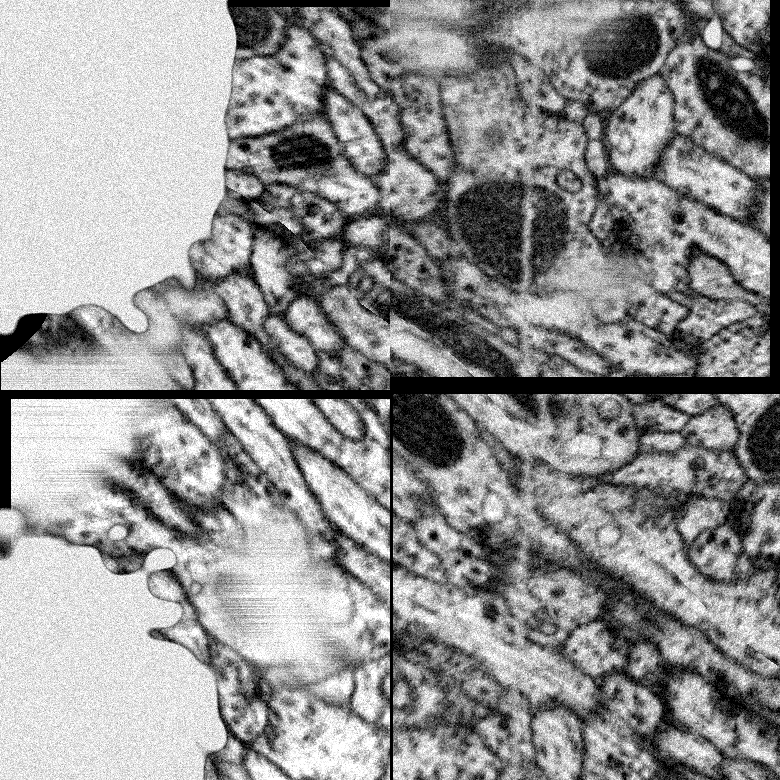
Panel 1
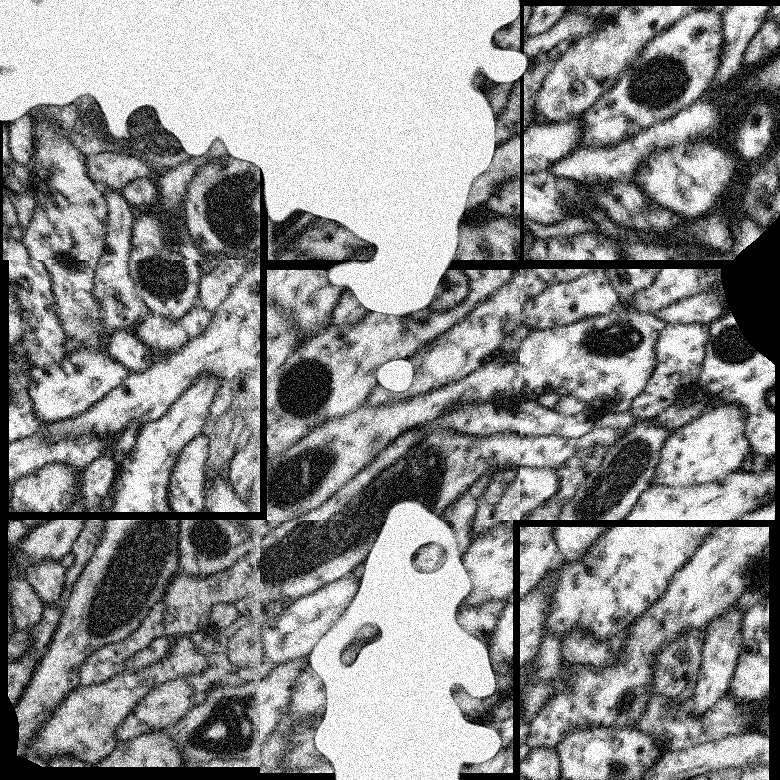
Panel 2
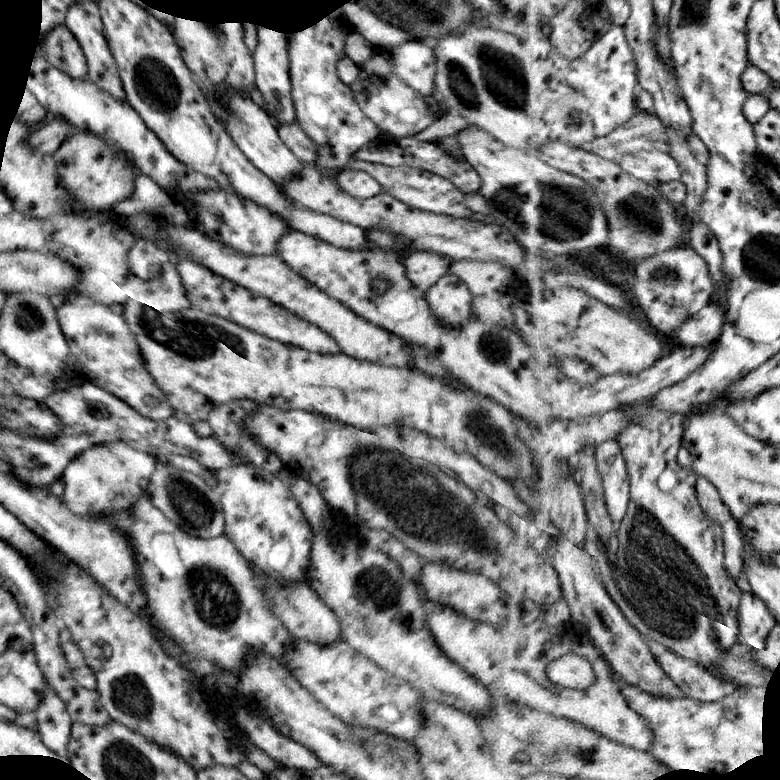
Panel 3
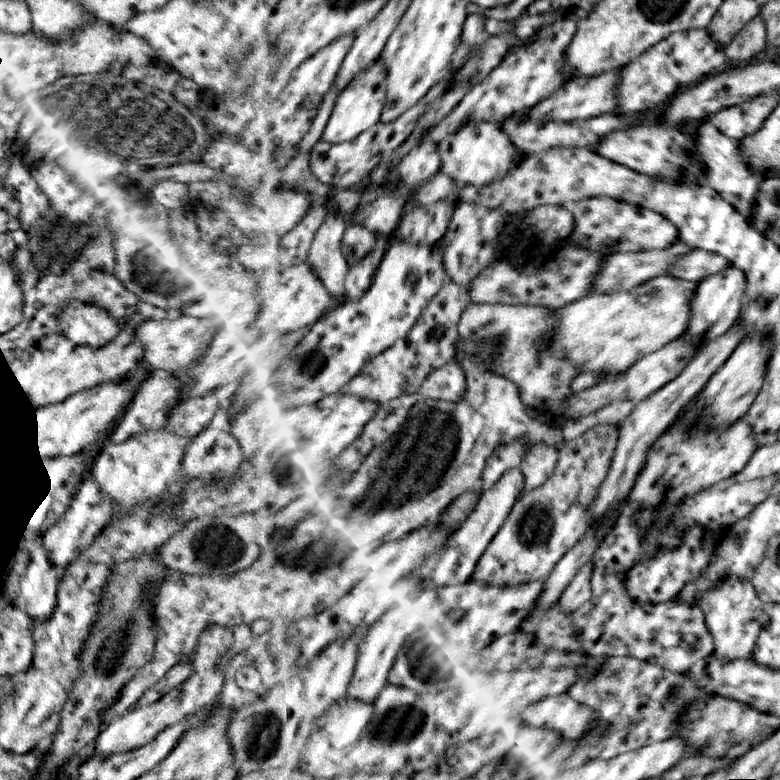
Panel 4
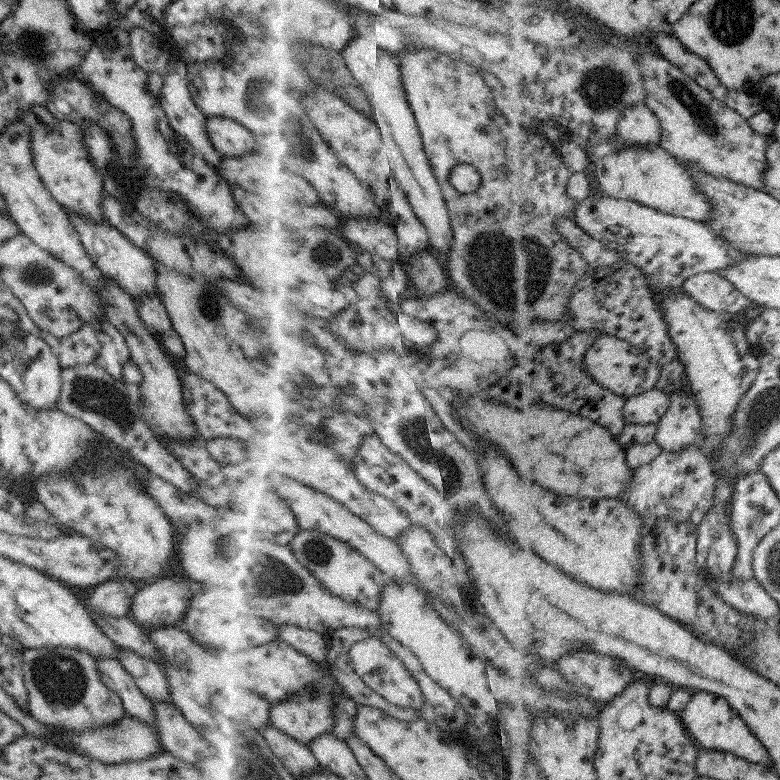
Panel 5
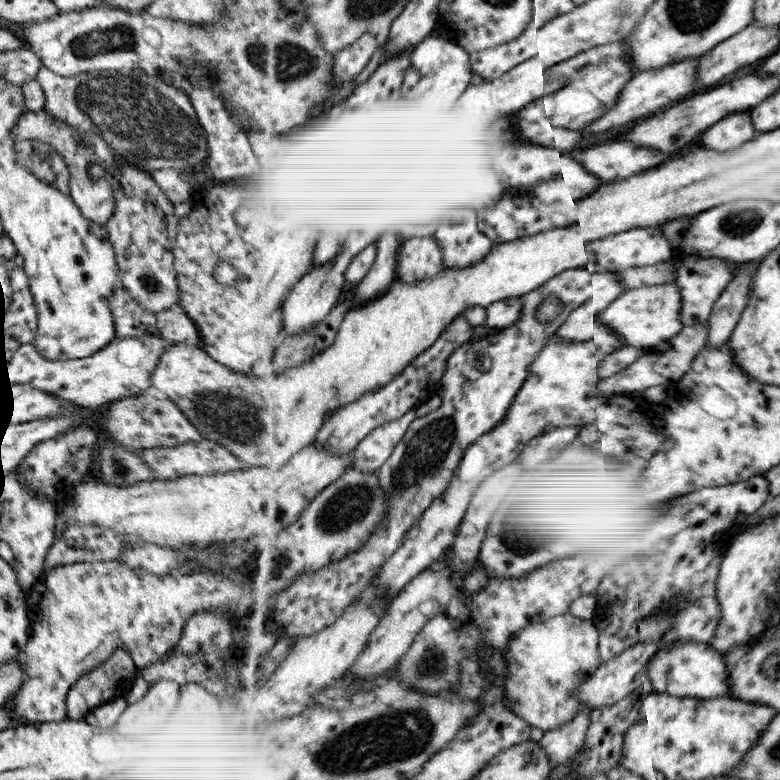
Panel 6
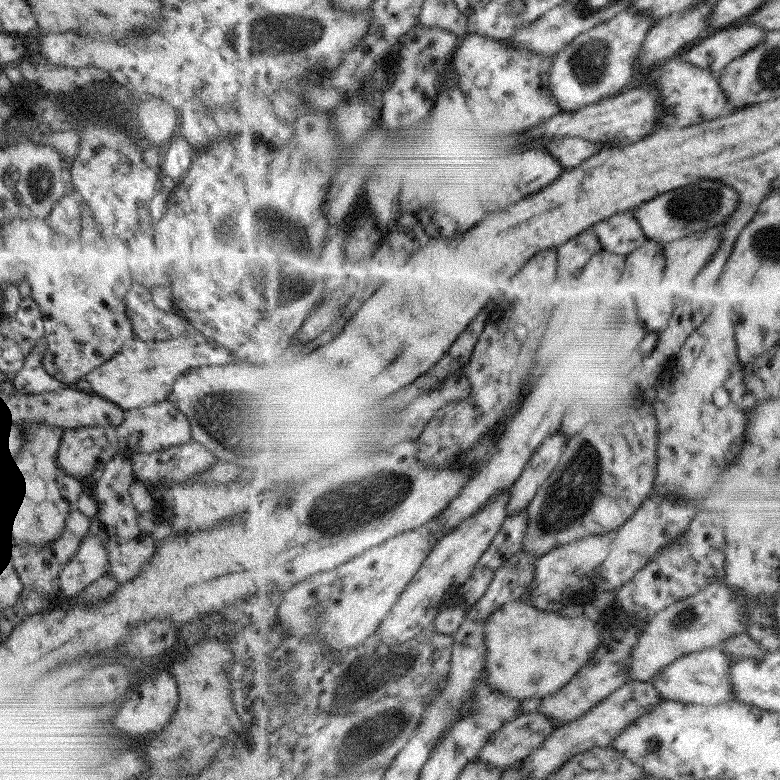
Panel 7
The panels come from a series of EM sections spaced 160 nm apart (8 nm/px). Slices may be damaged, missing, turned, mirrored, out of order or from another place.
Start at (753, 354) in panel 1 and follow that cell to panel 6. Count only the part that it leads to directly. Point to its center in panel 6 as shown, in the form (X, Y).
(23, 522)

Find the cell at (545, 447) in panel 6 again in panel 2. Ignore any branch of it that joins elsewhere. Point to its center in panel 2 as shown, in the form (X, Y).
(522, 490)

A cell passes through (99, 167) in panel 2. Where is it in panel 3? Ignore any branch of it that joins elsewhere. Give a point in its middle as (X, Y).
(656, 168)

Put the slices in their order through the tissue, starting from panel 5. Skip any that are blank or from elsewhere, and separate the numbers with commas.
5, 1, 7, 6, 4, 2, 3

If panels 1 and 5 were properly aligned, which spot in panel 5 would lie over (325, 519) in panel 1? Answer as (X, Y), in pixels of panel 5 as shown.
(320, 508)

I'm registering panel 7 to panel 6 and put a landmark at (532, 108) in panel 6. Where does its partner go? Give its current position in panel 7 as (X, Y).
(522, 73)

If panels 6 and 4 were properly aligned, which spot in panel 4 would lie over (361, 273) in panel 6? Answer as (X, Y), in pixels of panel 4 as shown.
(362, 246)

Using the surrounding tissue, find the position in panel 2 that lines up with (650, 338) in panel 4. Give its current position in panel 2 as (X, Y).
(639, 367)

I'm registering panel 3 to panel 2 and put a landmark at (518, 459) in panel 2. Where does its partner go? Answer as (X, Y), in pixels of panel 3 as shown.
(268, 452)

